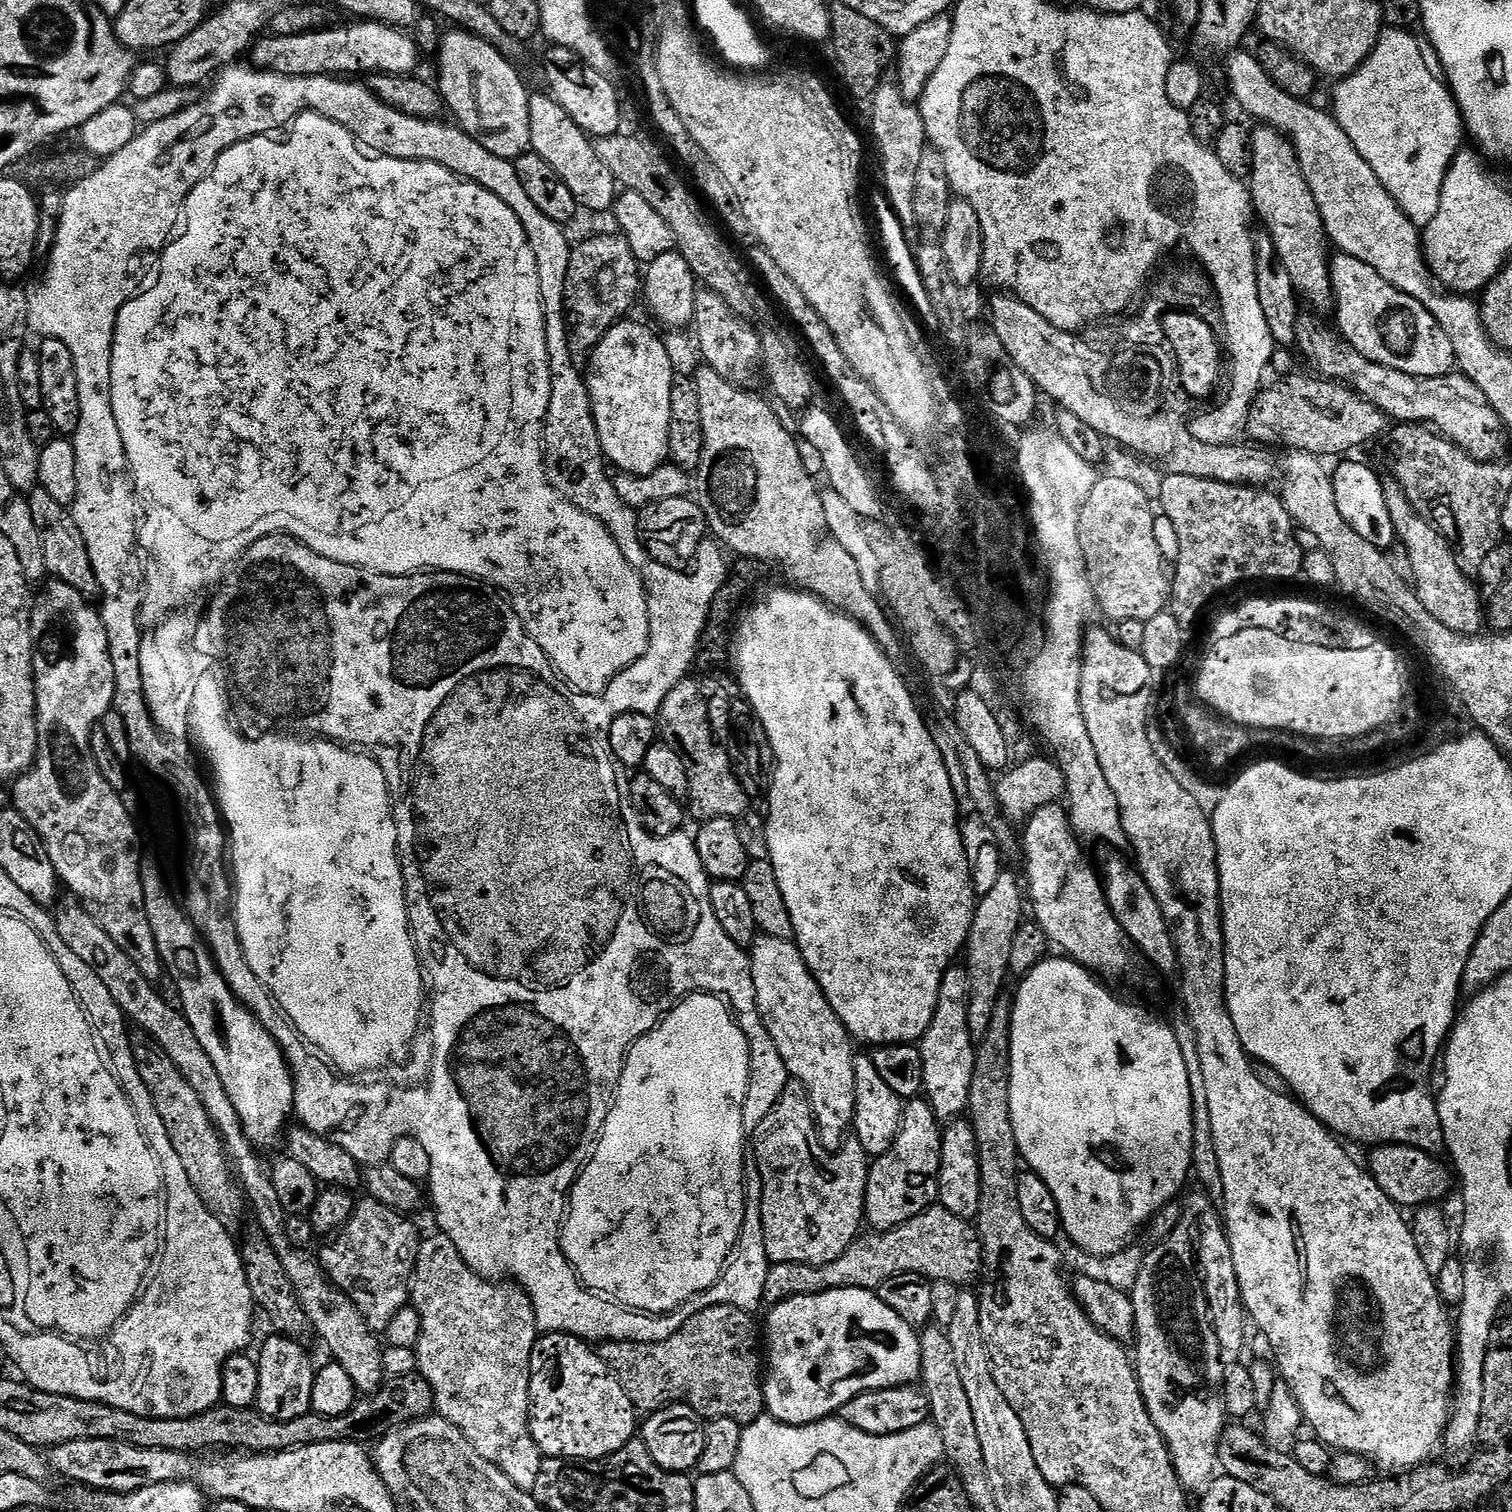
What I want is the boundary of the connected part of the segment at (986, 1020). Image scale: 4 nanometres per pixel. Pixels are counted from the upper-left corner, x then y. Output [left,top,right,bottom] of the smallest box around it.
[966,870,1026,1041]

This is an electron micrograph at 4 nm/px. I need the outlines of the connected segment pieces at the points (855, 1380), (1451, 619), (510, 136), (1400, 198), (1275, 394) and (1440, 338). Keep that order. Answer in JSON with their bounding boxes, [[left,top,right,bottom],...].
[[762,1288,920,1424],[1385,485,1486,636],[438,30,530,161],[1330,27,1466,226],[1246,374,1390,458],[1328,254,1456,379]]

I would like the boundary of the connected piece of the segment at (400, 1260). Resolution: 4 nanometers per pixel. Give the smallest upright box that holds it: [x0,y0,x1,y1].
[322,1198,422,1334]

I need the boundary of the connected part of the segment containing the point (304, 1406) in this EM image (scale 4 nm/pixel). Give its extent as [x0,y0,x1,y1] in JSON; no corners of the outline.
[255,1335,317,1422]

